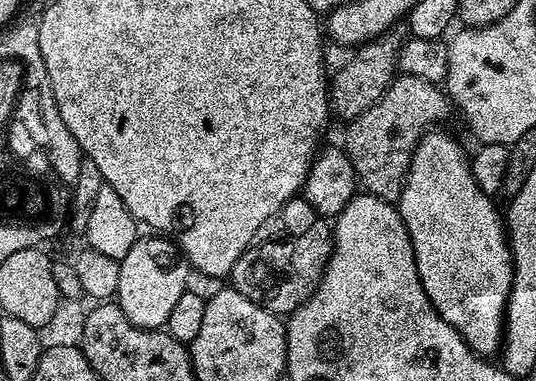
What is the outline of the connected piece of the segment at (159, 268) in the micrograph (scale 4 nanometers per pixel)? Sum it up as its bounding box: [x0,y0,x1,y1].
[115,234,191,329]

